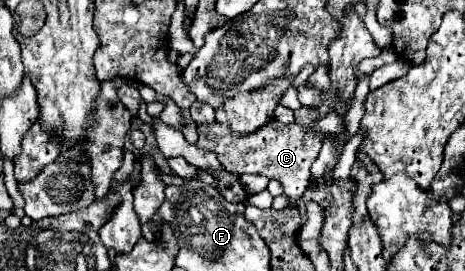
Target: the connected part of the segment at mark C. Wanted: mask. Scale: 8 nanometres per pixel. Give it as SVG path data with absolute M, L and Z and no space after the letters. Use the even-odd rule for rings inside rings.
M329 112L329 114L321 116L317 122L313 122L313 128L311 126L309 128L303 128L299 124L281 124L279 120L271 120L269 126L265 126L263 130L259 130L255 134L245 134L245 136L239 136L239 138L231 136L229 128L223 126L223 124L217 124L217 122L215 124L201 124L197 130L199 130L199 146L203 150L215 152L219 162L227 172L237 175L257 174L267 176L269 180L279 180L281 186L283 186L283 190L285 190L285 196L289 200L289 206L287 208L297 208L297 198L305 192L305 188L309 184L311 164L317 160L317 154L319 154L319 150L323 146L323 138L327 134L339 134L339 132L343 132L345 130L345 120L337 112L335 114Z

